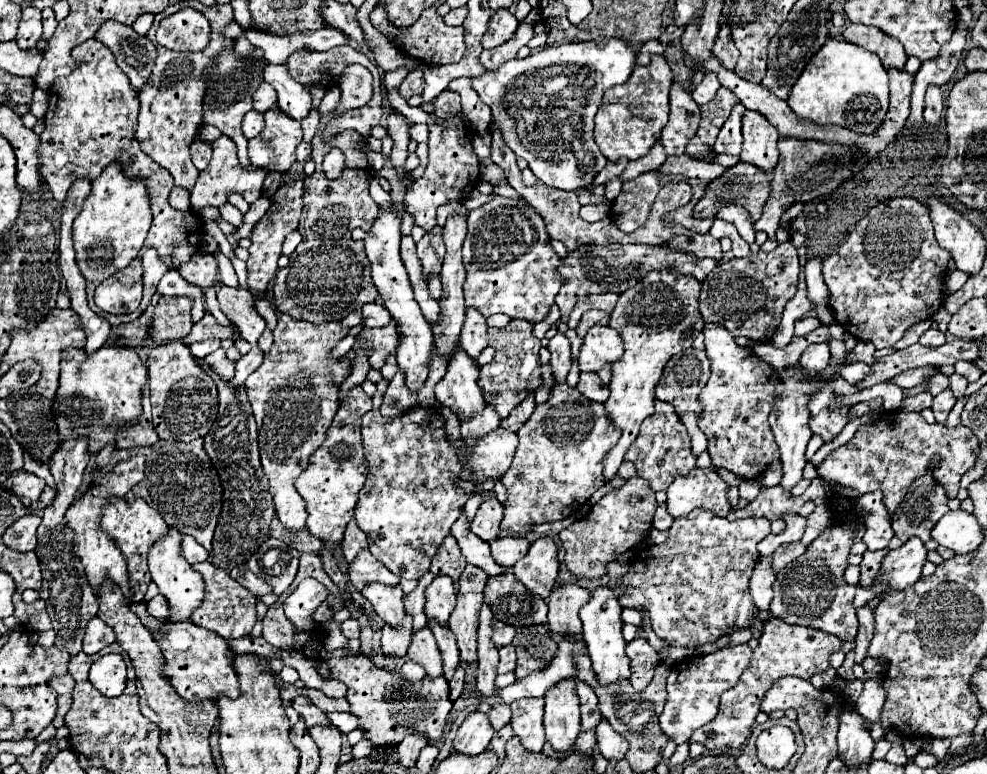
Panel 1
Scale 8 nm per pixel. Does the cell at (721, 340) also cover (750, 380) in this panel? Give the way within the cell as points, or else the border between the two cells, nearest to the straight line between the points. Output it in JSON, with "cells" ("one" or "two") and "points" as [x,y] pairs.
{"cells":"one","points":[[729,365]]}

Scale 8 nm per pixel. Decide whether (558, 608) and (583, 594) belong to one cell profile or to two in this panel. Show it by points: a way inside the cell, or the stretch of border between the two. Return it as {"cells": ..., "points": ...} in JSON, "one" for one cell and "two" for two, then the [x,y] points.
{"cells":"one","points":[[570,604]]}

